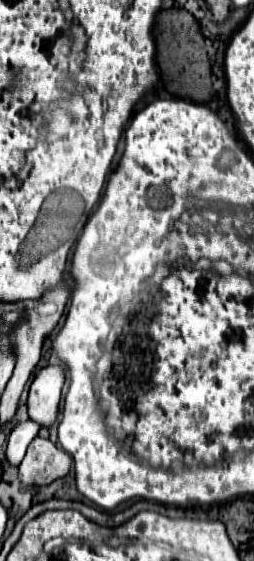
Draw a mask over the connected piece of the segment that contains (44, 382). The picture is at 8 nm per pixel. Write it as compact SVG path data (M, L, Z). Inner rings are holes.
M46 366L36 374L30 386L28 414L30 420L40 424L42 428L48 428L56 422L62 384L64 384L62 366Z

